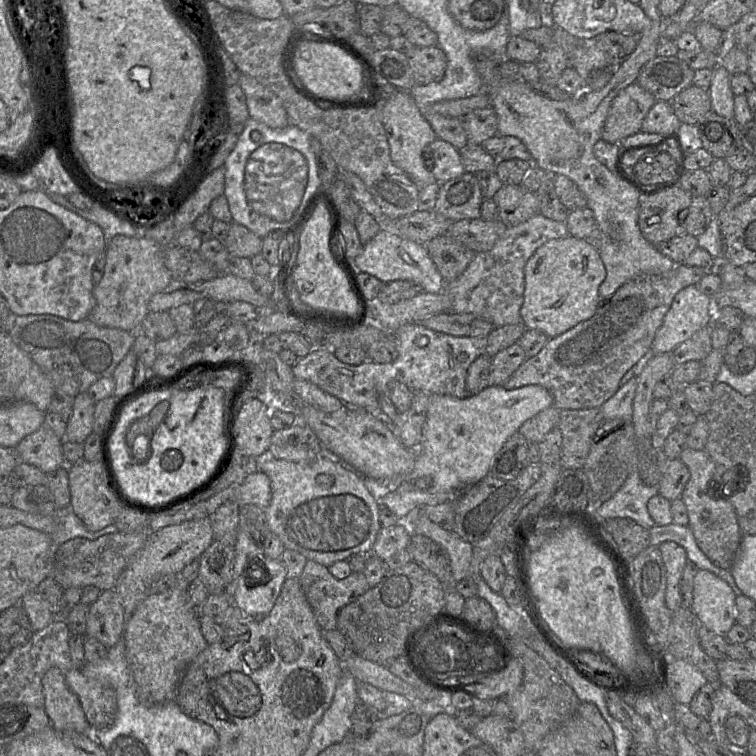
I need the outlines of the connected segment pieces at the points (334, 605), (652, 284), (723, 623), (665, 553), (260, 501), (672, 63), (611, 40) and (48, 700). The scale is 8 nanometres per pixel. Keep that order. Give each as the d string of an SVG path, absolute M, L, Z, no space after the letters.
M312 560L307 561L298 579L322 630L336 629L337 614L340 609L363 595L370 588L363 572L352 572L344 579L337 579L329 572L328 567Z
M677 264L670 272L665 273L665 274L661 274L661 275L645 275L645 276L639 276L633 280L628 281L627 283L625 283L624 285L622 285L611 297L609 298L605 298L602 299L601 302L598 305L598 308L595 312L595 314L588 320L583 321L581 323L579 323L578 325L576 325L575 327L573 327L572 329L568 330L567 332L554 337L554 338L549 338L547 343L545 344L545 346L542 348L542 350L535 356L527 358L522 364L521 366L512 374L512 376L503 384L503 387L507 390L513 390L513 389L517 389L526 385L539 385L542 386L544 388L546 388L552 395L553 397L553 406L555 406L556 408L558 408L559 410L582 410L582 409L589 409L589 408L600 408L608 399L610 399L620 388L620 381L622 379L622 377L626 374L626 372L630 369L638 369L642 363L644 362L644 360L651 354L651 346L653 343L653 340L655 338L655 335L657 333L657 331L659 330L659 328L662 326L662 323L664 321L664 318L667 314L667 312L669 311L672 302L675 298L675 296L684 288L690 286L690 285L697 285L698 282L701 280L701 278L707 274L707 272L712 272L712 271L707 271L703 268L700 267L689 267L685 264Z
M698 570L691 610L701 626L725 636L736 623L736 597L727 582L712 572Z
M666 541L659 546L666 568L666 607L674 612L682 606L680 579L688 561L685 549L673 541Z
M255 471L247 475L238 487L236 500L239 504L254 504L265 510L271 501L271 481L270 478L262 471Z
M655 56L641 69L636 80L657 101L670 102L675 95L693 85L695 71L677 56Z
M607 31L592 38L595 44L612 59L613 66L625 61L636 49L641 33Z
M52 667L45 673L42 687L45 698L43 708L54 729L91 733L79 699L68 687L59 668Z

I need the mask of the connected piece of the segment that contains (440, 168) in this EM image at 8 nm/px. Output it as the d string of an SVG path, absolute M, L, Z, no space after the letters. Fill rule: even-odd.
M436 138L429 146L423 150L423 161L427 157L431 173L438 183L455 179L465 173L464 166L461 162L460 151L450 143Z

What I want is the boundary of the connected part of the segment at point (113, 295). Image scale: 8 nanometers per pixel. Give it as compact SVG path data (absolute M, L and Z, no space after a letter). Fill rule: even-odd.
M117 235L108 241L103 277L94 286L94 306L87 318L99 326L139 331L149 313L150 299L172 281L163 261L163 249L159 243L144 236Z

